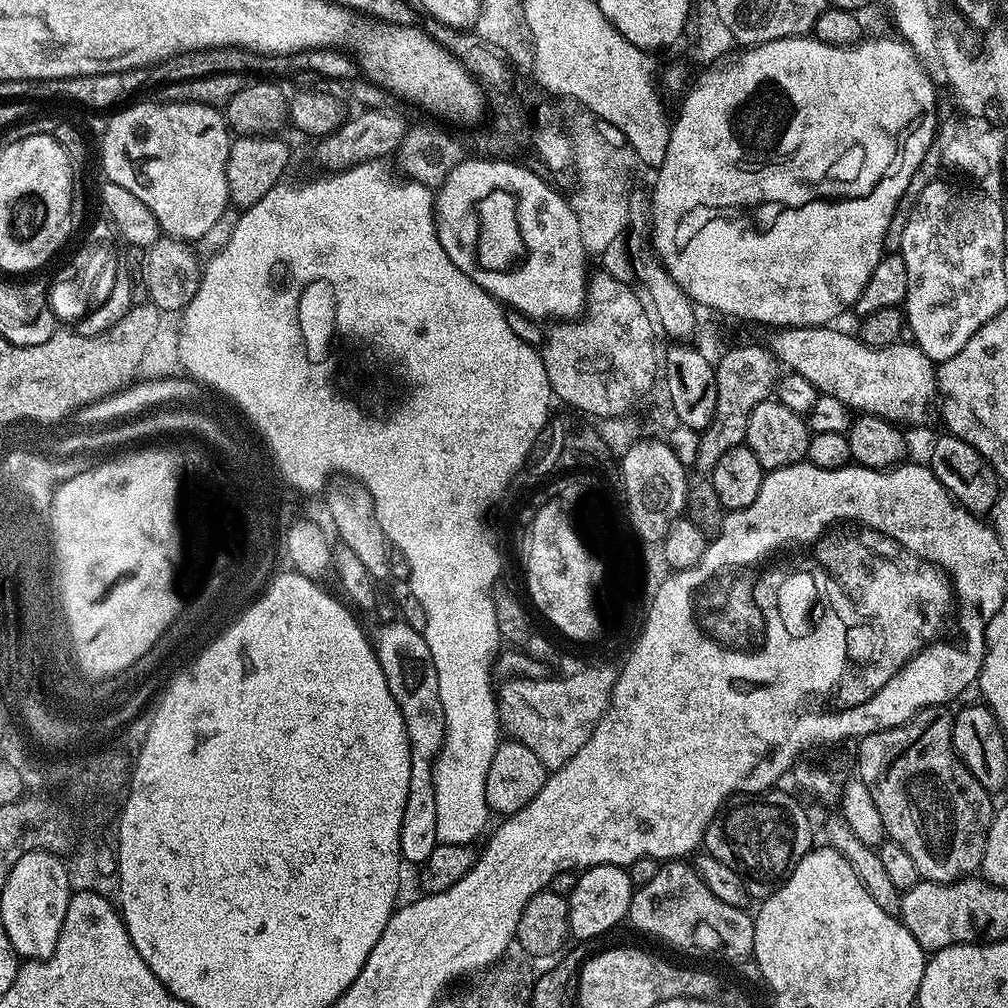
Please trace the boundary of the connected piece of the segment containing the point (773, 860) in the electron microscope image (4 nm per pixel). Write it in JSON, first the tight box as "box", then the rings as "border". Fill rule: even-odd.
{"box":[702,791,814,902],"border":[[[776,791],[737,794],[725,800],[709,822],[702,841],[711,856],[718,858],[718,862],[726,862],[742,878],[749,897],[757,896],[760,902],[788,879],[814,844],[812,824],[803,806],[794,797]]]}

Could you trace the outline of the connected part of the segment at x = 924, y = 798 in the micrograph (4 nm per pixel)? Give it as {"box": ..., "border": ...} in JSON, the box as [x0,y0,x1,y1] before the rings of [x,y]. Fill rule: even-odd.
{"box":[856,706,994,884],"border":[[[944,706],[924,708],[897,728],[872,732],[859,741],[860,753],[856,756],[860,763],[858,778],[868,787],[874,806],[878,806],[878,814],[882,814],[887,839],[898,842],[898,846],[910,854],[923,879],[939,884],[963,880],[979,869],[994,815],[989,789],[980,785],[952,749],[953,713],[948,710]]]}

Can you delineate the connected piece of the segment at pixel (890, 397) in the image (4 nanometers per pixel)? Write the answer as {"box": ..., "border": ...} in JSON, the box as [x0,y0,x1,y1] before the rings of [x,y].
{"box":[770,326,936,422],"border":[[[836,326],[781,328],[771,334],[770,351],[783,367],[785,364],[788,372],[797,372],[815,386],[817,393],[838,398],[838,402],[857,413],[880,416],[893,422],[920,420],[928,412],[928,403],[931,400],[933,403],[936,396],[936,364],[915,343],[897,342],[885,348],[871,348],[853,333],[852,337],[848,332],[839,332]]]}

